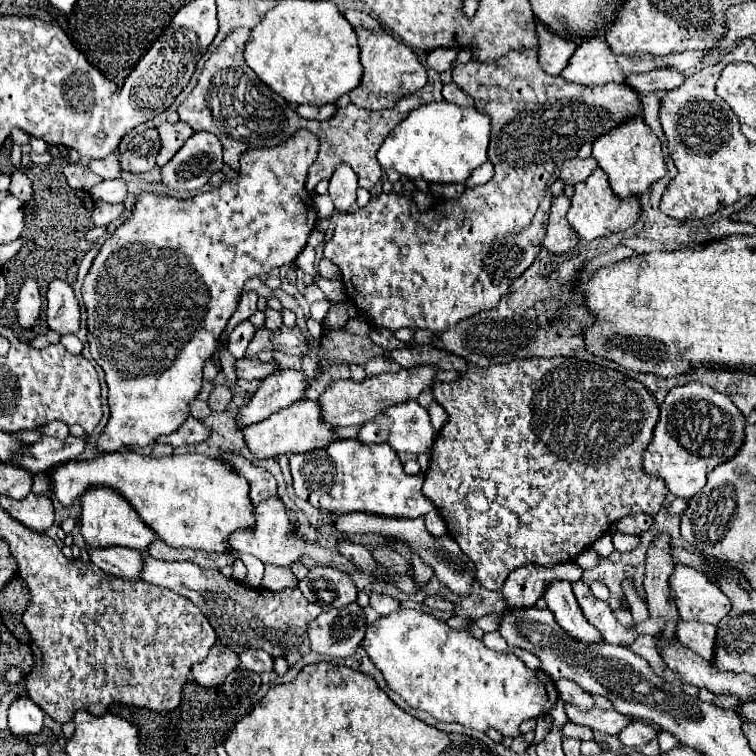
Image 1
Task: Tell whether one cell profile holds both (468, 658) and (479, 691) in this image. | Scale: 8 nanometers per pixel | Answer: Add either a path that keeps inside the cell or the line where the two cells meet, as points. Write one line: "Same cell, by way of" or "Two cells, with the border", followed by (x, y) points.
Same cell, by way of (470, 674)

